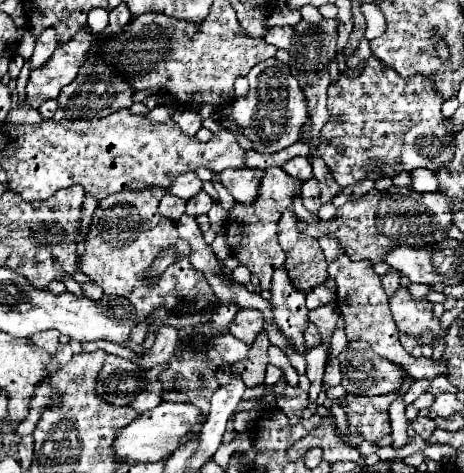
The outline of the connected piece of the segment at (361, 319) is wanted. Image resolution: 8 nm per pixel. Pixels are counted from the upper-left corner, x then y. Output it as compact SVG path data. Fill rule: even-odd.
M346 255L338 257L336 261L328 263L328 277L336 283L336 305L346 321L346 337L350 341L366 341L370 347L386 357L388 361L404 367L414 379L434 379L436 375L448 375L446 361L444 359L435 360L433 358L419 357L414 359L410 353L404 351L404 347L398 341L398 327L394 325L394 319L390 317L390 307L388 307L388 297L384 293L380 275L374 273L370 261L350 261Z

